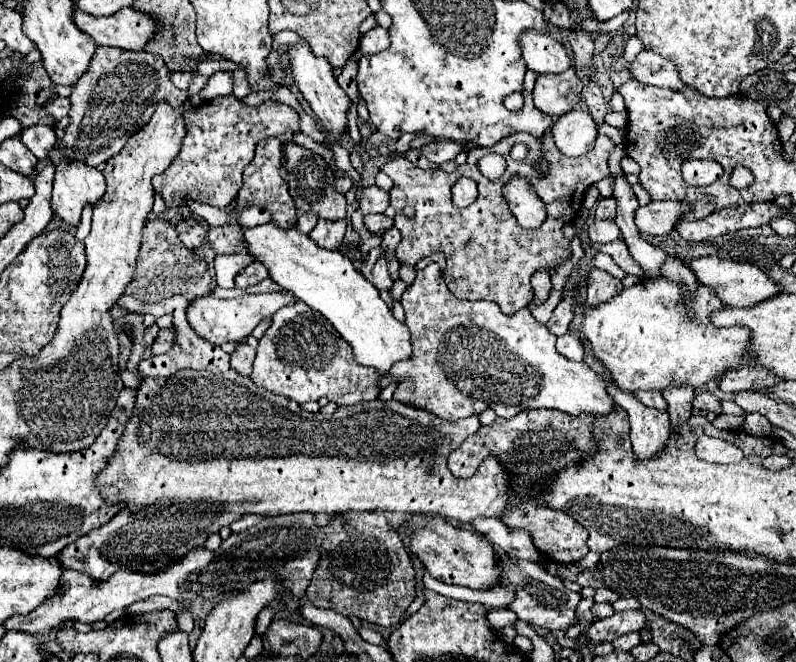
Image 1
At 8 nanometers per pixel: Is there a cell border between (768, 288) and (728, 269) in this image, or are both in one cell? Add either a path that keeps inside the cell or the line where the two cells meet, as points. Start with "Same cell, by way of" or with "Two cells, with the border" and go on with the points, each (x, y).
Same cell, by way of (762, 288), (748, 279)

